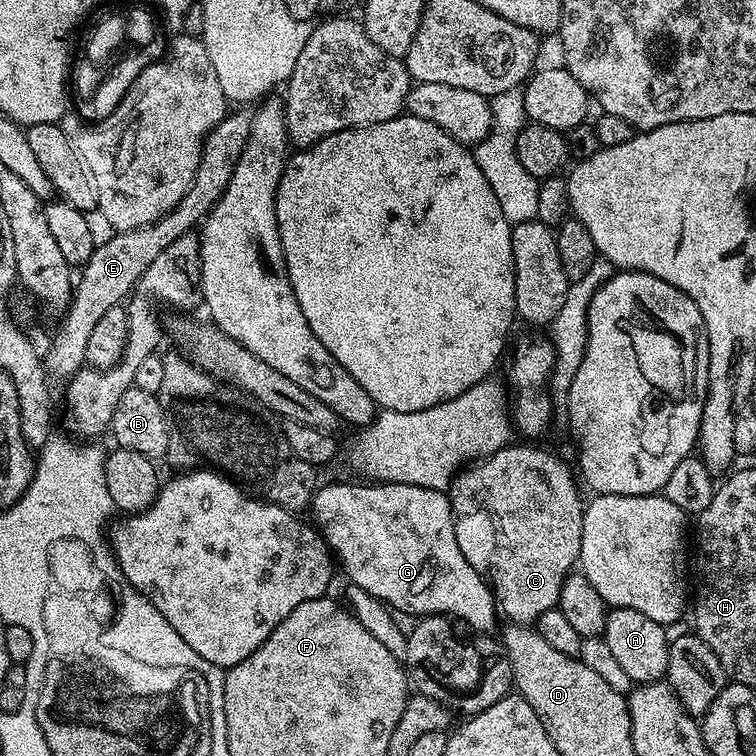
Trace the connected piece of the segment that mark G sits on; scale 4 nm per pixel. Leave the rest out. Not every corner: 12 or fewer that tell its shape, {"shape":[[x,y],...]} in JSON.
{"shape":[[324,484],[311,519],[357,588],[496,628],[445,493]]}

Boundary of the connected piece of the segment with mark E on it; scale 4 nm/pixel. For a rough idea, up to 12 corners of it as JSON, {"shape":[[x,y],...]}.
{"shape":[[229,111],[208,132],[192,188],[155,224],[101,239],[43,353],[85,367],[90,330],[146,266],[224,196],[252,133]]}

